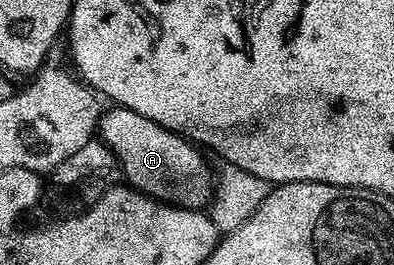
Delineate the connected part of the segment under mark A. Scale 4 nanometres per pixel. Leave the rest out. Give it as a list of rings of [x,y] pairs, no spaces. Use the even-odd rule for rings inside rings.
[[[116,105],[110,108],[100,118],[99,139],[113,151],[124,182],[134,191],[151,195],[163,203],[204,208],[211,199],[211,167],[209,171],[200,155],[202,152],[185,136],[167,130],[151,121],[151,117],[143,117],[143,113]]]

